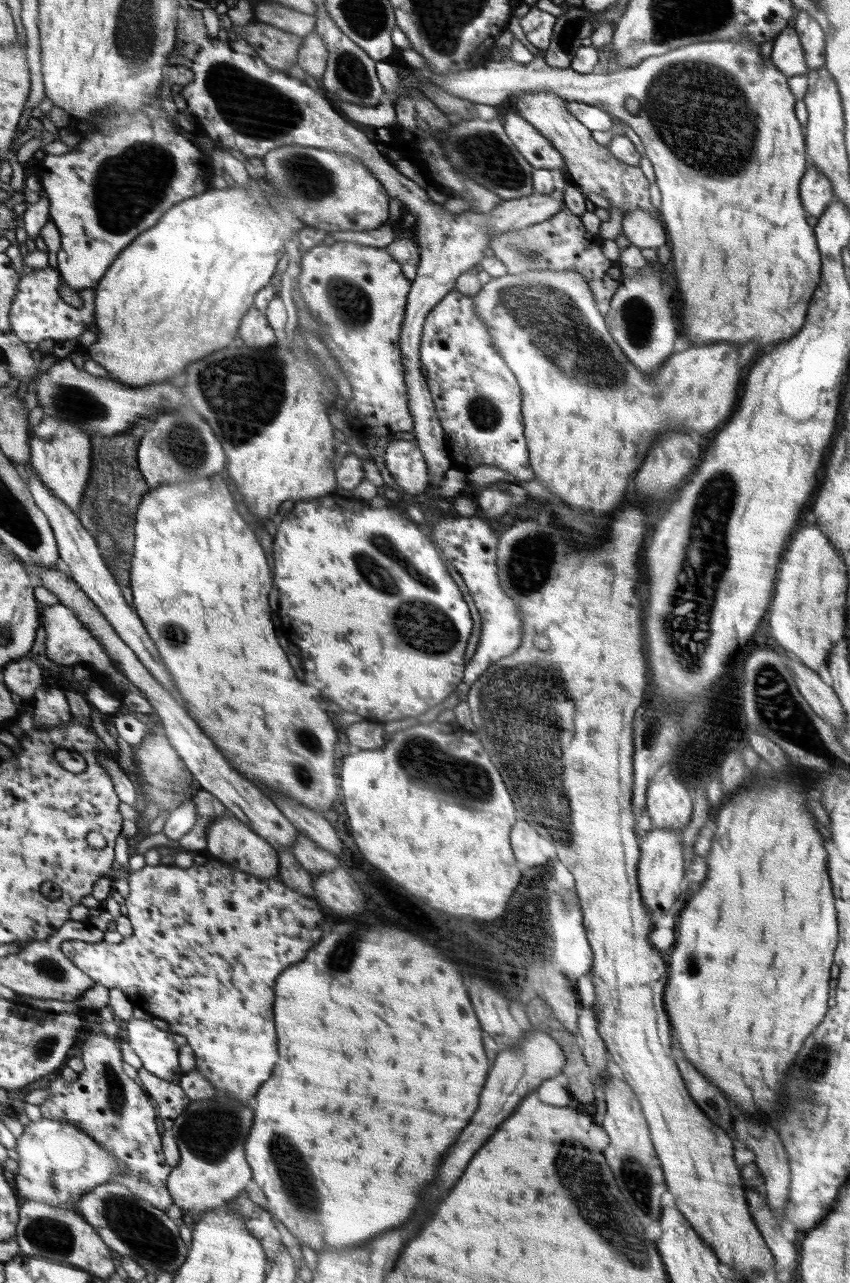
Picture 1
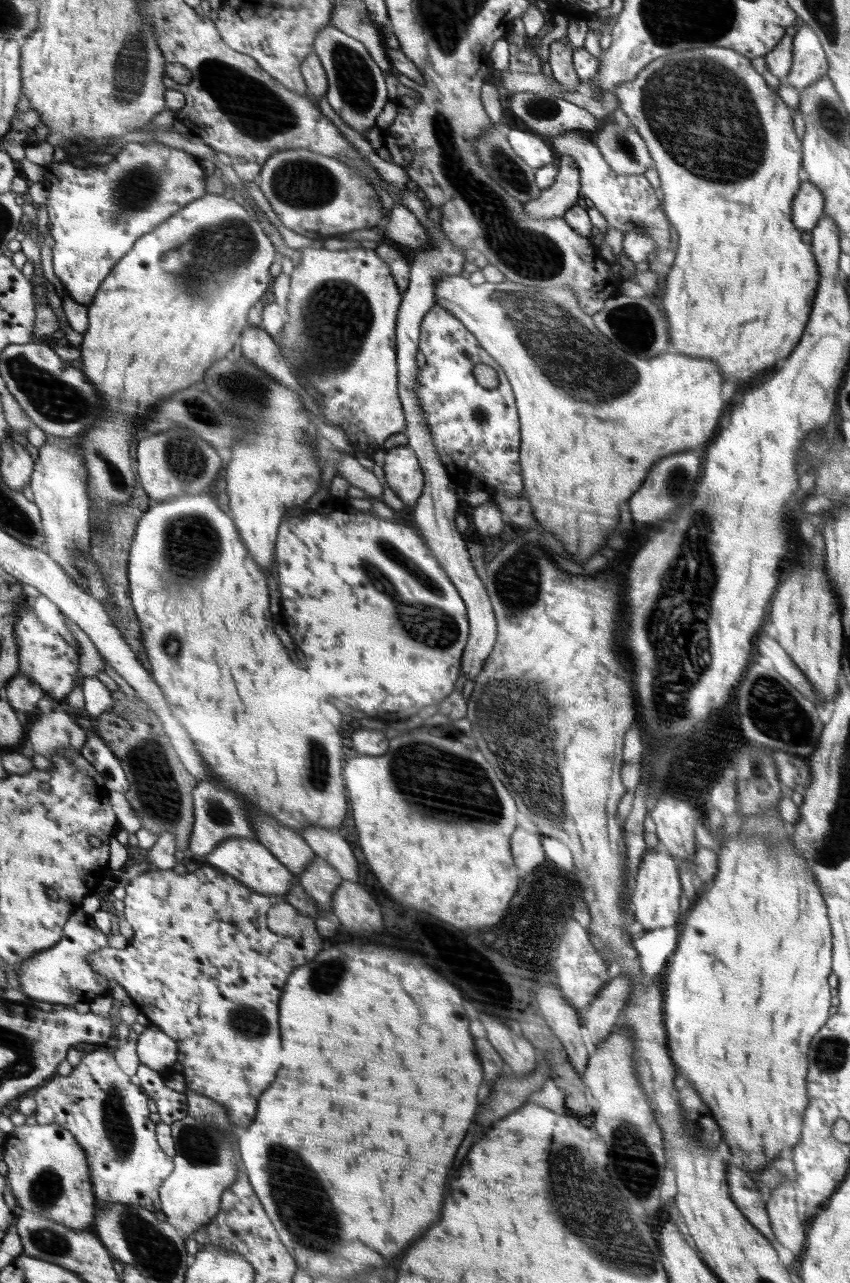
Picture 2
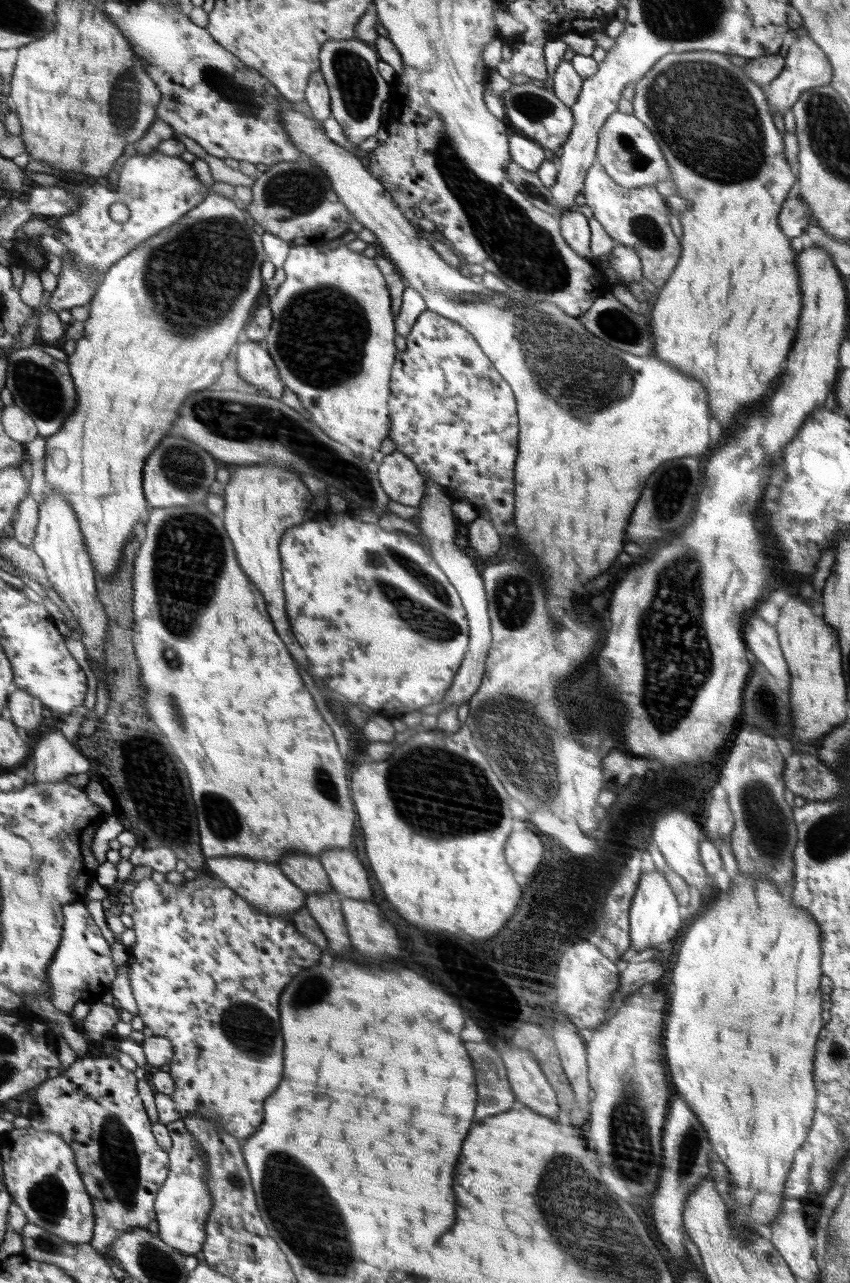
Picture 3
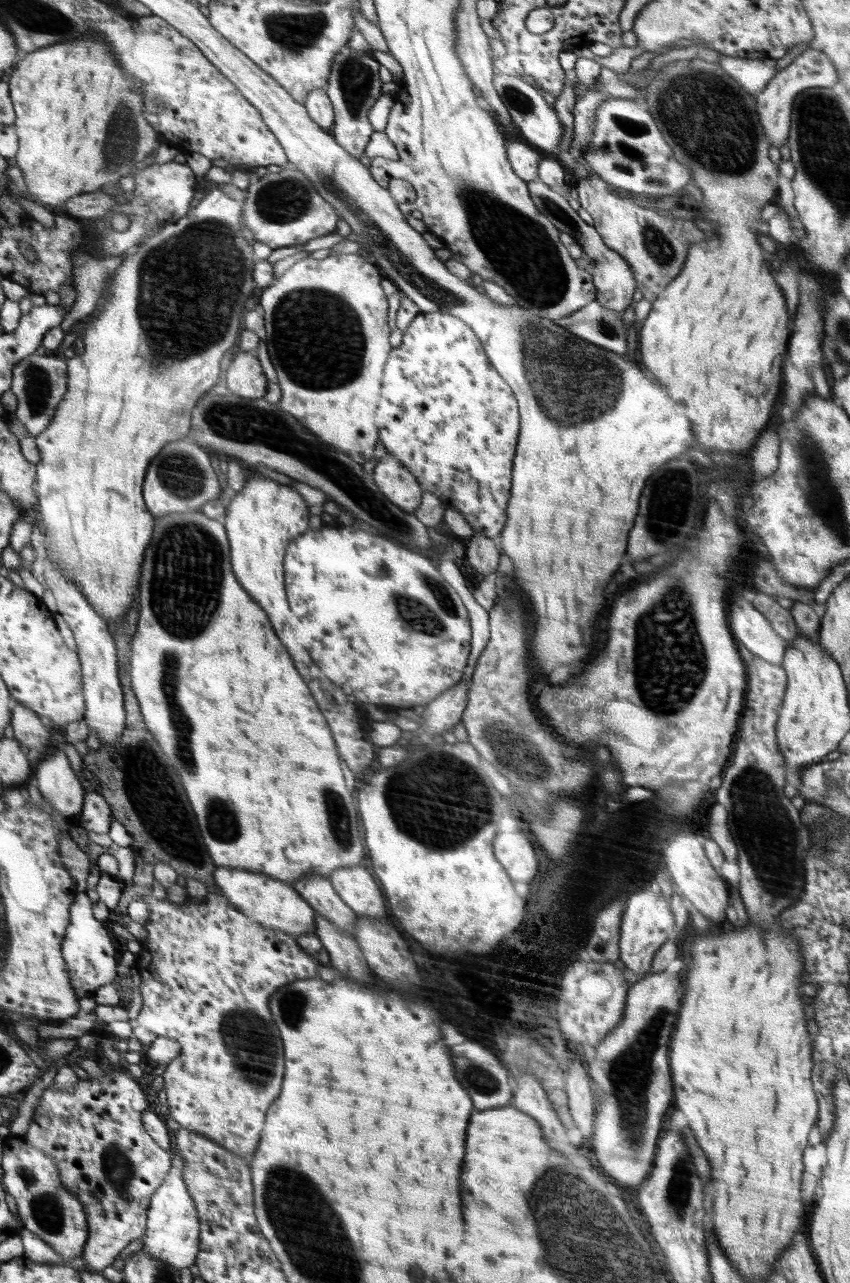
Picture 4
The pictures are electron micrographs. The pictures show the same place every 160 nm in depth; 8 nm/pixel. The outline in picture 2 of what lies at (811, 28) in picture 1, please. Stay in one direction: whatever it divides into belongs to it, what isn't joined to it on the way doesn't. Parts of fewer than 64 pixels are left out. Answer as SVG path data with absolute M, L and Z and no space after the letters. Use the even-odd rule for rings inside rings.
M807 24L793 36L792 64L785 82L794 88L805 89L813 82L827 76L829 62L820 39Z

